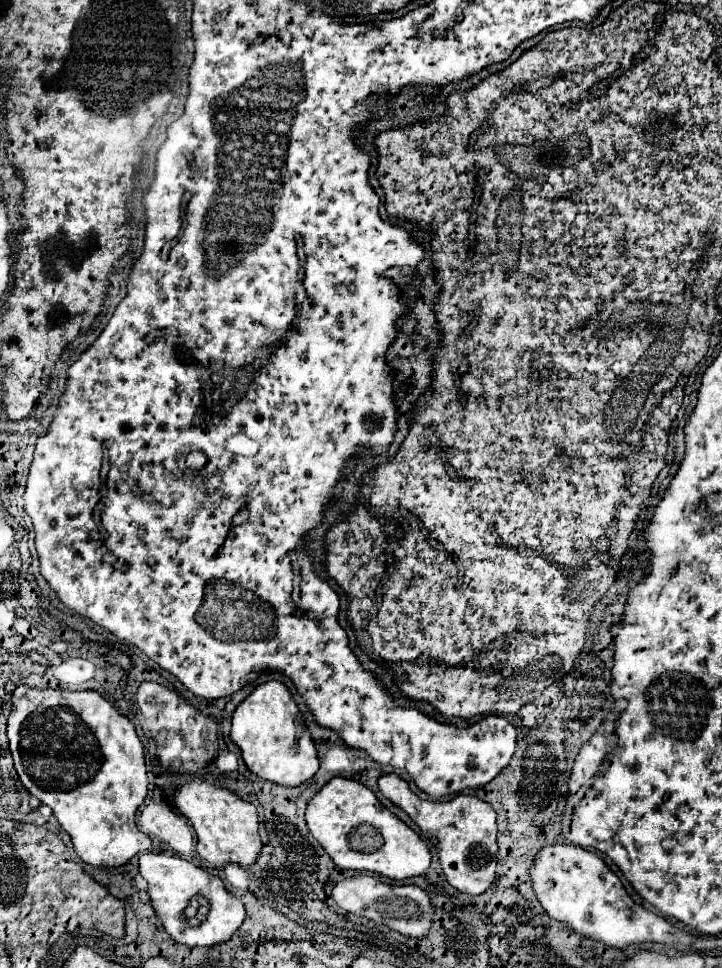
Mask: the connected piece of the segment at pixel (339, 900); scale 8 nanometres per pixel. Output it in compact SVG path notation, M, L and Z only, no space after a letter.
M365 874L339 880L333 888L333 900L345 912L365 916L413 938L425 936L433 920L433 906L429 902L429 896L419 886L391 886Z

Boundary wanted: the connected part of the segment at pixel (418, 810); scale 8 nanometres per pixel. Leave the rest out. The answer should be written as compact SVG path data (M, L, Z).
M397 774L381 776L379 790L395 806L407 812L421 832L433 840L443 874L455 890L463 894L481 894L491 886L497 866L497 814L487 802L463 794L451 800L423 800L411 792L409 784Z

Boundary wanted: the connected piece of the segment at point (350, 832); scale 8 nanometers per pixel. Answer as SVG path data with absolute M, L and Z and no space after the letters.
M333 778L309 802L305 814L311 834L319 840L333 862L343 870L375 872L391 880L423 876L431 864L425 842L393 812L389 812L371 788L357 780Z

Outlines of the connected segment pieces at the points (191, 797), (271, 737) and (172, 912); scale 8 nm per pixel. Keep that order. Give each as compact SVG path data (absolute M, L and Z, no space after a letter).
M189 778L183 786L175 790L175 806L193 824L197 832L199 856L215 868L221 868L227 862L249 866L257 860L261 850L261 838L257 832L257 810L251 802L241 800L233 790L219 788L207 780Z
M269 680L259 684L233 712L231 740L241 748L247 768L275 784L299 786L315 776L319 770L317 748L311 732L293 700L291 690L279 682Z
M153 852L139 856L139 872L149 882L147 892L151 896L151 904L175 942L187 944L191 948L221 944L227 942L243 924L245 908L241 900L223 886L219 876L193 866L175 854L169 856Z

